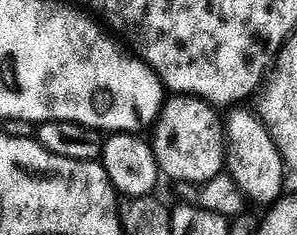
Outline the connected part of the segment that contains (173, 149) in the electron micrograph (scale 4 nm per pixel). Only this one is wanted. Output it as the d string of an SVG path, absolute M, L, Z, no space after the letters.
M170 97L165 100L162 113L153 128L152 146L158 162L158 170L170 179L179 179L182 185L201 185L223 174L228 163L228 140L223 120L218 120L219 112L209 103L193 97Z

